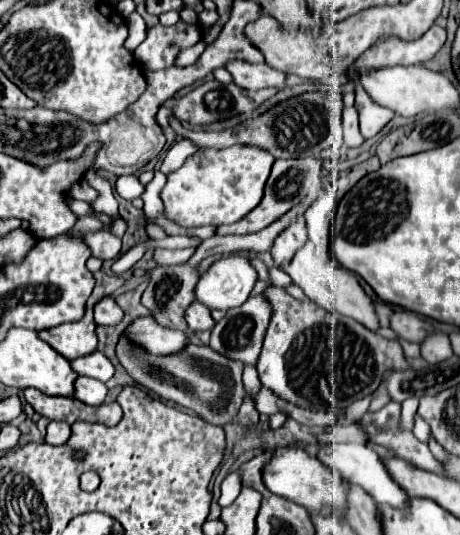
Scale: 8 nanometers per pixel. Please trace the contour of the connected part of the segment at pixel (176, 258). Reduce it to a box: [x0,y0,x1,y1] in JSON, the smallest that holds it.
[154,248,194,264]

